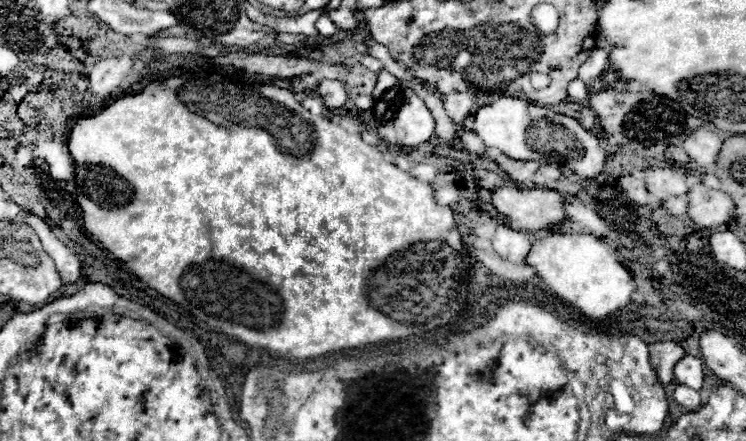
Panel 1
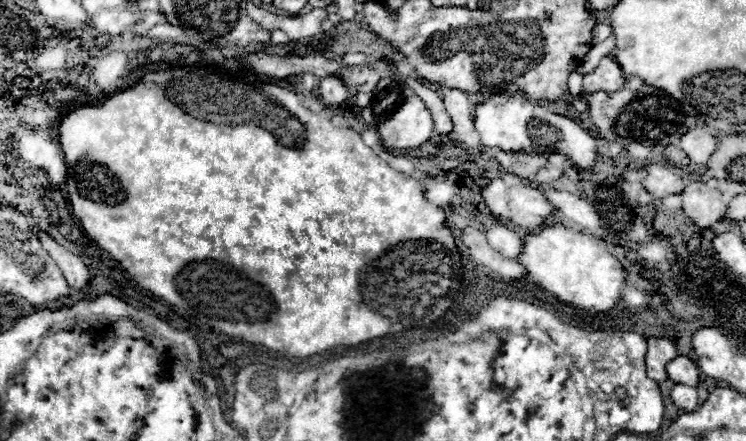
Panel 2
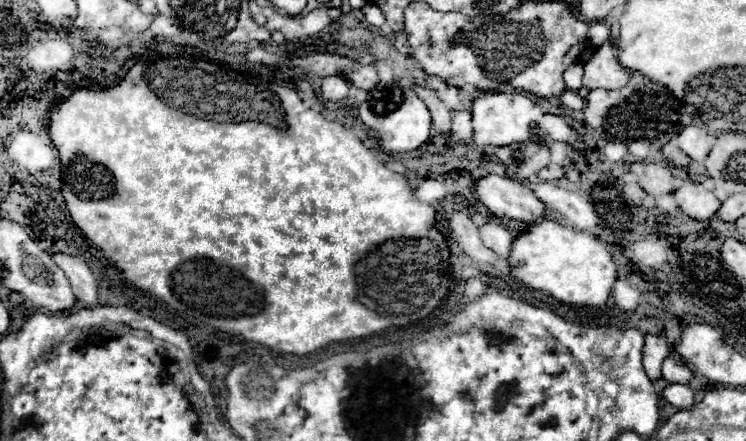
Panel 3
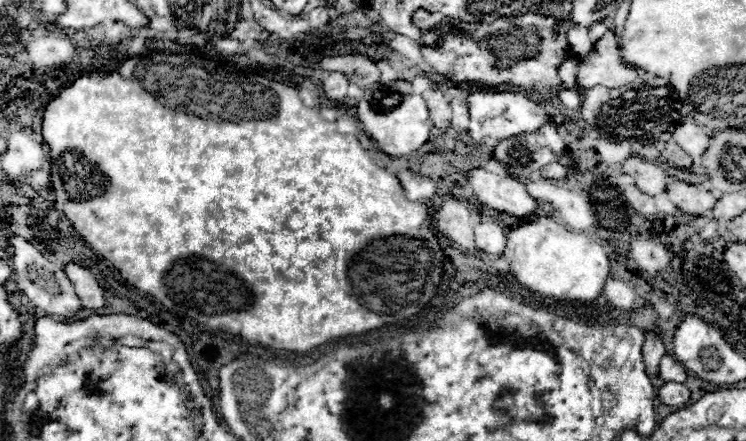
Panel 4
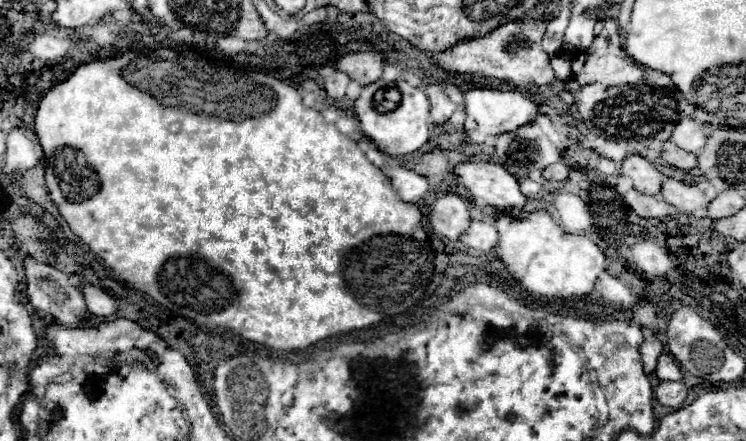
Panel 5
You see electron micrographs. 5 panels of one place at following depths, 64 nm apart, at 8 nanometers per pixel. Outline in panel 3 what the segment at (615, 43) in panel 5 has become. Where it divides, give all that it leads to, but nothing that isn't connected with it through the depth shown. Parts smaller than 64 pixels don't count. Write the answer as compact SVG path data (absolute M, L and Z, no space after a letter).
M606 40L596 54L592 54L590 62L584 66L584 78L582 86L588 90L606 88L606 90L618 90L624 88L630 80L630 72L618 64L618 58L614 54L614 44Z

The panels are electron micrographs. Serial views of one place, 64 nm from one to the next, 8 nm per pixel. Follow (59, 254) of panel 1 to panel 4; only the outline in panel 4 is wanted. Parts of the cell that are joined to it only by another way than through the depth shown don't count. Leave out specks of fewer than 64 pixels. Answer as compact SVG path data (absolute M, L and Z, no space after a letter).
M70 262L64 266L66 276L72 280L74 290L82 302L82 306L90 308L90 310L98 310L104 306L104 294L102 288L98 286L98 282L94 280L94 276L90 274L90 270L86 268L78 268L76 262Z

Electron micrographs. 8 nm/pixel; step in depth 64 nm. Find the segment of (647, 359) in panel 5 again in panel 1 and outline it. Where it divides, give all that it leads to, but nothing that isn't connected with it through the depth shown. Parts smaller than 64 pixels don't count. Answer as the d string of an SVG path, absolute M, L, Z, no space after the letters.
M656 342L648 346L650 350L650 364L654 366L658 380L662 384L670 384L674 378L674 366L680 362L686 352L678 344L668 344L668 342Z

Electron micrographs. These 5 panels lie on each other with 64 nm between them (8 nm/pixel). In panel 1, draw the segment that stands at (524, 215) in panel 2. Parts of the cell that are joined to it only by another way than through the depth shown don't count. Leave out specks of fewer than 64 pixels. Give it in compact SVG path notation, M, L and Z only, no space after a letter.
M498 188L492 194L494 208L512 218L520 228L538 232L566 220L564 196L556 190Z

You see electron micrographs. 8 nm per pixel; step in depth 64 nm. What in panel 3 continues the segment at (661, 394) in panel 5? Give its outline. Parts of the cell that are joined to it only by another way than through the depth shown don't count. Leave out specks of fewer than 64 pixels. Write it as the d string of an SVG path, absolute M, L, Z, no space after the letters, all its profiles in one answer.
M670 384L666 390L664 390L664 398L676 406L676 408L682 408L682 410L690 410L694 406L694 390L686 384Z

